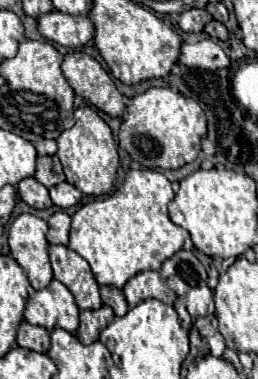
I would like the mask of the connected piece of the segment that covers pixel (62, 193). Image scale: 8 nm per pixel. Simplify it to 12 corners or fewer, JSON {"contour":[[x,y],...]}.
{"contour":[[62,182],[50,188],[58,208],[70,208],[82,194],[72,184]]}

